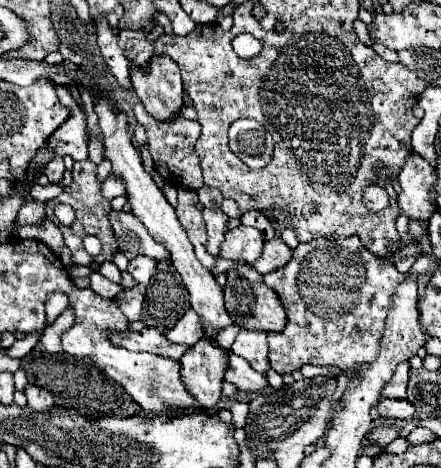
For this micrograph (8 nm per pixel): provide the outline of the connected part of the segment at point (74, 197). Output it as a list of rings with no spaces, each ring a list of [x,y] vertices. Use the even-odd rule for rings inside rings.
[[[85,159],[85,161],[77,161],[75,165],[73,165],[73,181],[63,189],[63,193],[61,195],[57,195],[55,199],[51,199],[51,201],[55,201],[55,203],[69,203],[73,209],[75,209],[75,221],[69,225],[69,227],[65,227],[65,225],[61,225],[59,221],[55,223],[59,229],[61,229],[61,233],[63,233],[63,239],[65,239],[65,245],[71,249],[71,255],[73,255],[73,263],[75,265],[91,265],[91,263],[103,263],[103,261],[109,261],[119,249],[117,249],[117,241],[115,241],[115,237],[113,237],[113,229],[111,229],[111,225],[109,225],[109,211],[111,211],[111,205],[107,203],[107,199],[101,195],[101,183],[97,181],[97,177],[95,177],[95,173],[97,173],[97,167],[89,161],[89,159]],[[85,235],[95,235],[99,241],[101,241],[101,253],[97,255],[97,257],[91,257],[87,251],[85,251],[85,247],[83,247],[83,237]]]

